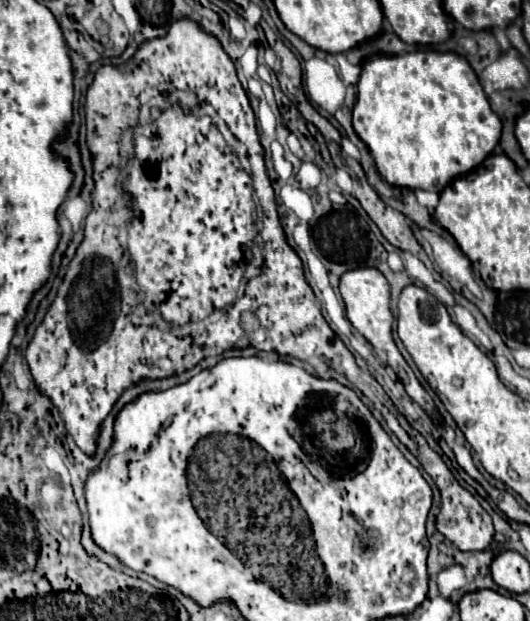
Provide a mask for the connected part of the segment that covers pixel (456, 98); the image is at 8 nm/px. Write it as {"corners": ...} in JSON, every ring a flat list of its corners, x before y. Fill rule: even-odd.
{"corners":[[416,51,396,57,376,55,364,61,354,105,354,131,368,145,378,171,390,185,440,193,450,181,478,167,494,151,500,141,502,121,492,111,466,59,454,53]]}

